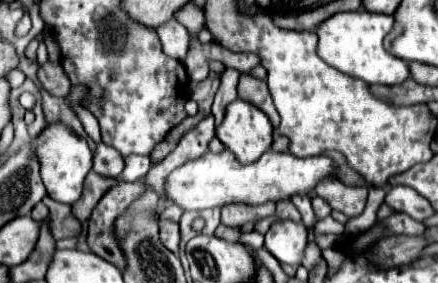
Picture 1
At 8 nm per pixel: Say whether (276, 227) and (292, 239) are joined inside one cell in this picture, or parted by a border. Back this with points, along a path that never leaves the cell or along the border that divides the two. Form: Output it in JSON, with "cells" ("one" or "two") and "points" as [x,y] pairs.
{"cells":"one","points":[[282,236]]}

